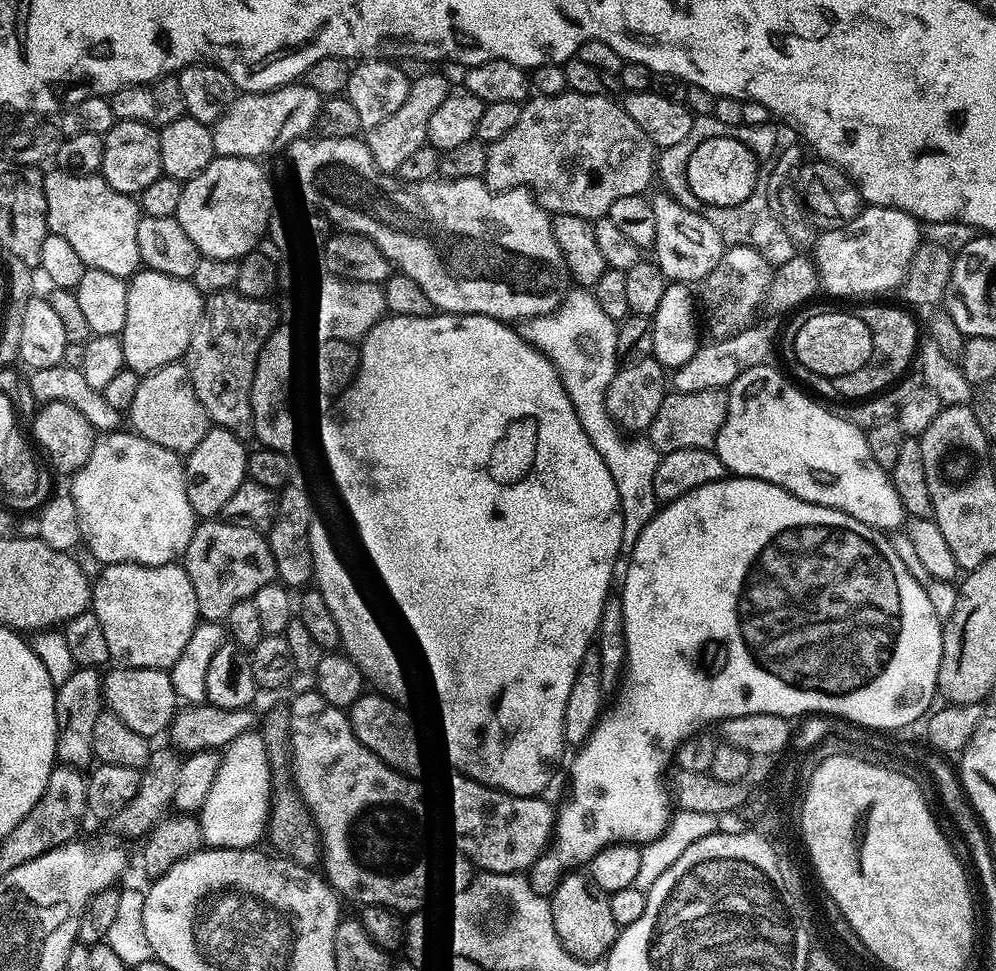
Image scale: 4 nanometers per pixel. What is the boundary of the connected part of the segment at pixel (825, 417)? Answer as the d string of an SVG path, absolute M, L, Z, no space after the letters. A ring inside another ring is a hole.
M765 362L747 369L730 385L730 403L728 413L726 414L726 422L722 422L722 430L716 439L716 452L718 458L725 464L727 471L736 478L751 478L756 482L773 484L782 489L783 492L790 493L793 498L810 502L818 508L836 508L841 514L853 516L857 524L865 524L871 528L887 530L887 528L896 528L905 523L906 513L902 502L898 498L898 494L892 485L892 477L882 466L878 466L878 462L874 462L874 457L870 455L870 446L865 429L854 426L850 422L846 422L831 407L823 408L816 400L811 400L806 393L800 388L795 388L782 373L776 368L771 368L771 363Z

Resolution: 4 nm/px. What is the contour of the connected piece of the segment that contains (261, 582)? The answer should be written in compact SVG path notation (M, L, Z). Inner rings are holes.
M208 518L197 523L182 557L182 567L194 586L200 620L223 622L234 602L250 600L262 586L273 583L276 564L267 539L257 529L227 524L222 518Z

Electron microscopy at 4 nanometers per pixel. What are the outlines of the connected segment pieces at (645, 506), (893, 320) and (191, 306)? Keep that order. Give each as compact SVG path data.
M574 290L550 314L527 321L529 332L526 332L526 338L551 357L562 371L564 389L576 407L583 429L616 479L620 509L624 511L624 534L629 541L635 542L658 511L654 480L662 456L647 439L625 438L606 410L606 390L618 367L617 327L617 321L604 313L591 291Z
M860 302L855 305L854 311L862 322L870 330L872 339L872 349L870 358L866 358L866 366L858 366L850 374L842 374L835 377L836 392L848 402L867 400L868 397L882 392L886 388L891 388L913 367L914 357L918 352L918 339L916 340L916 324L912 321L912 316L908 312L903 312L900 308L891 308L888 304L872 304L876 302Z
M137 271L128 280L126 326L119 335L126 367L143 378L162 366L177 363L188 351L204 302L205 297L200 295L191 280L161 272Z

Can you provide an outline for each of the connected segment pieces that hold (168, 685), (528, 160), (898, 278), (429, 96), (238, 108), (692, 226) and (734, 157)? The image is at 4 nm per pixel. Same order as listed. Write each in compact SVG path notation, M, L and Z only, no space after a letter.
M116 666L113 669L113 672L105 671L102 676L103 703L107 711L118 714L130 730L138 730L143 736L155 738L163 728L165 731L178 711L178 697L171 675L162 668Z
M571 90L557 96L533 95L521 107L518 123L503 138L490 145L488 165L482 177L495 192L509 188L527 188L552 214L574 214L584 220L597 221L608 215L618 198L647 193L657 175L658 152L642 126L626 114L623 103Z
M865 207L844 227L829 228L815 237L814 259L821 271L823 291L832 296L872 298L875 292L899 289L921 243L921 225L909 212L897 208Z
M433 70L425 77L411 81L406 102L402 102L402 106L398 106L398 110L394 110L394 114L390 114L386 122L367 133L366 143L383 172L399 173L402 162L406 162L406 158L410 158L414 150L428 143L430 118L433 117L434 110L438 110L438 105L448 97L449 91L448 80L439 70Z
M289 82L270 92L237 95L236 101L224 112L224 117L211 125L216 155L261 158L260 156L268 156L271 152L283 153L289 144L300 137L307 137L315 129L316 116L320 113L321 103L321 95L308 88L303 82Z
M660 194L652 200L654 206L654 218L658 221L656 242L654 245L654 261L664 272L669 281L691 285L692 280L703 282L710 270L718 266L725 250L724 239L718 230L706 218L694 210L684 209L678 202L667 194Z
M712 137L692 151L687 168L688 189L700 201L716 207L734 206L744 202L759 185L760 161L742 144L732 137Z

